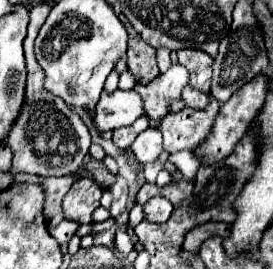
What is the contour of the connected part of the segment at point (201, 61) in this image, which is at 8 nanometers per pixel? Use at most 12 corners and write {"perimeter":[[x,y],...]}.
{"perimeter":[[197,49],[177,51],[191,73],[189,85],[209,93],[213,57]]}

